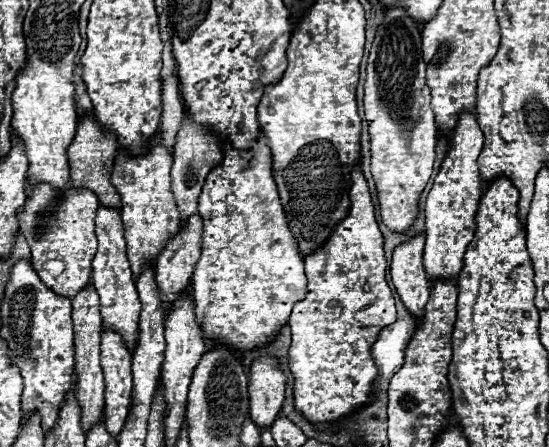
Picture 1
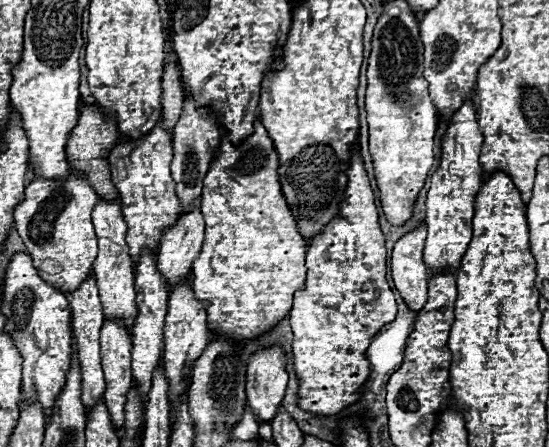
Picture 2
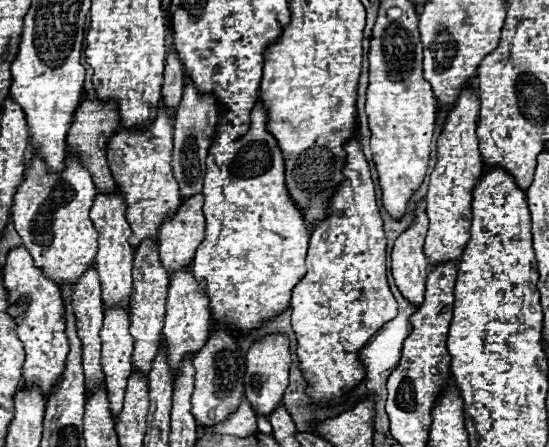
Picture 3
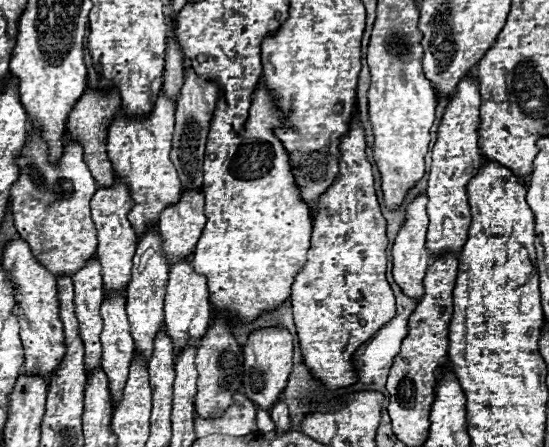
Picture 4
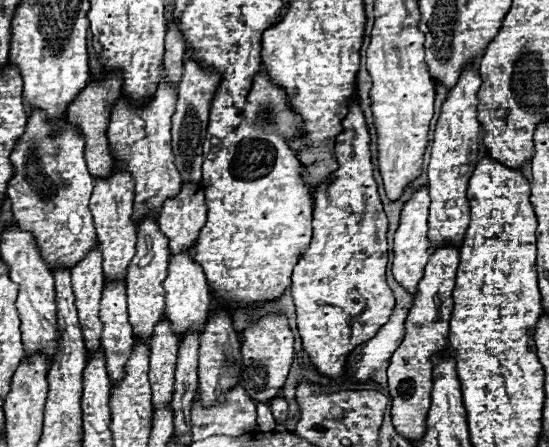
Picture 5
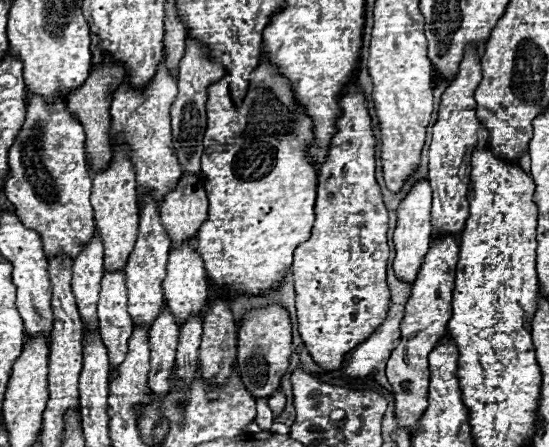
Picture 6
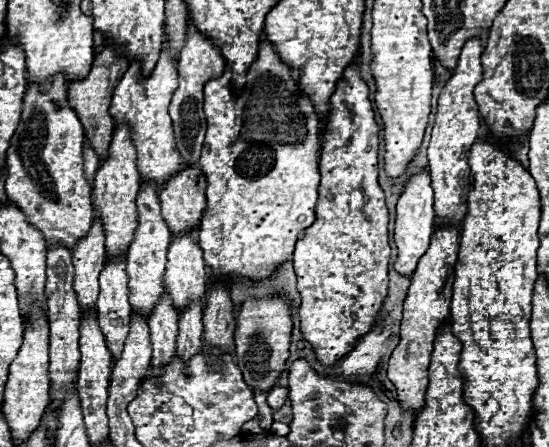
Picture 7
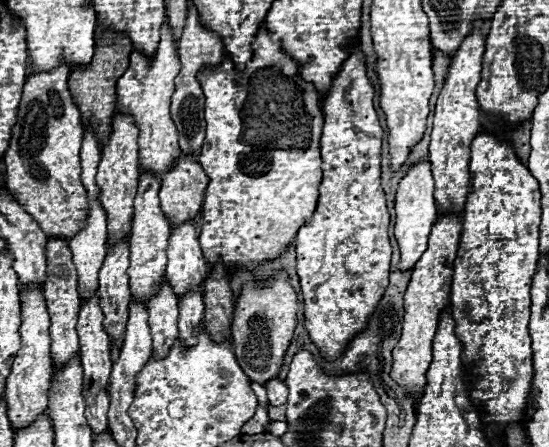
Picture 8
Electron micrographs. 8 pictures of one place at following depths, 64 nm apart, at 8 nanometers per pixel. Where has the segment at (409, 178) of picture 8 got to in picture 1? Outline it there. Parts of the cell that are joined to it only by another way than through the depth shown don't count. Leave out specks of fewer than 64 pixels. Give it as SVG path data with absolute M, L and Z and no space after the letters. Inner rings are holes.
M424 234L400 244L394 250L390 276L400 294L400 300L408 308L410 314L416 316L416 322L422 324L422 308L430 298L430 280L426 278L422 266L422 250L424 250Z

